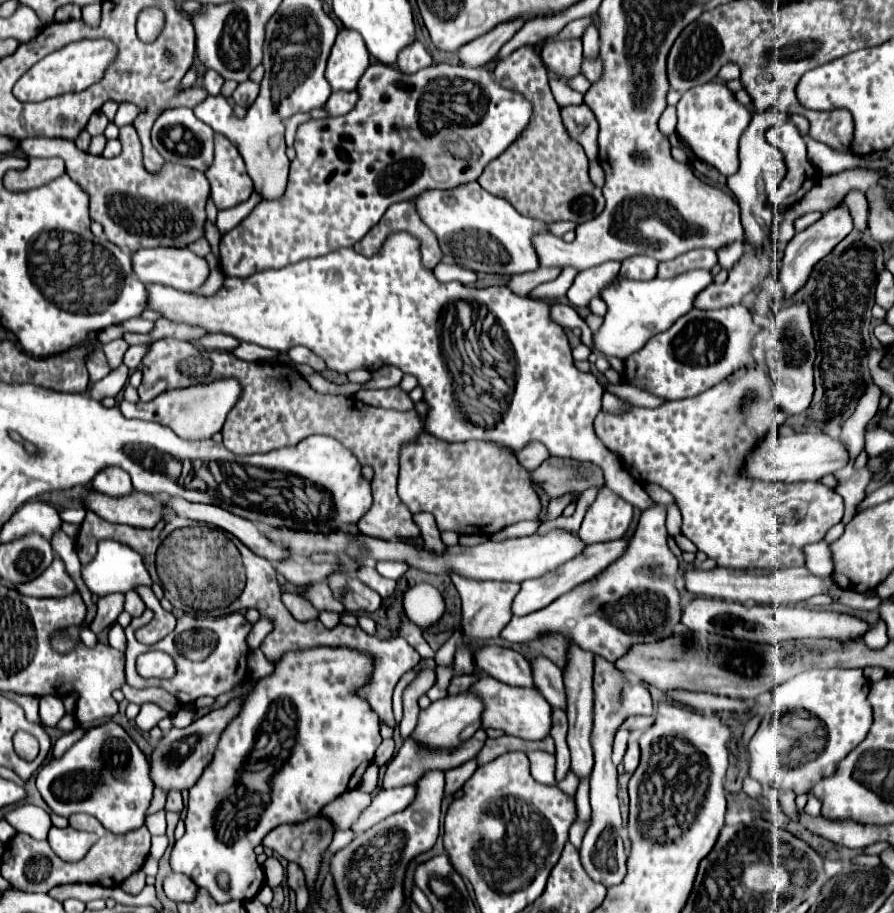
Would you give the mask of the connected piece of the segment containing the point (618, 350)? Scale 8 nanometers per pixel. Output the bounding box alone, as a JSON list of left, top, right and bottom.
[594,269,712,359]

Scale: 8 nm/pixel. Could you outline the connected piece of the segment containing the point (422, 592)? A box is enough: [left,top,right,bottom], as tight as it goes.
[404,583,446,631]

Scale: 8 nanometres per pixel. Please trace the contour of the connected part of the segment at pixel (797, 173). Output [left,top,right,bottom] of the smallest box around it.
[765,121,818,207]

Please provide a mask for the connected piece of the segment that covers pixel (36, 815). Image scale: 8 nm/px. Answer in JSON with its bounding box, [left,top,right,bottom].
[4,805,52,839]

